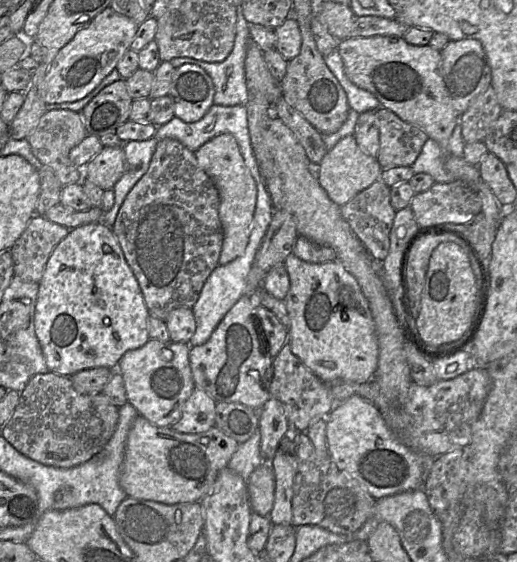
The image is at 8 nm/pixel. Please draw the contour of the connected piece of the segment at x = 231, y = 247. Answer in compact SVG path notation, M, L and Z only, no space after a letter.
M223 133L211 138L194 154L199 166L211 178L219 193L219 218L223 231L219 264L224 265L241 256L246 249L255 216L257 186L231 134Z

